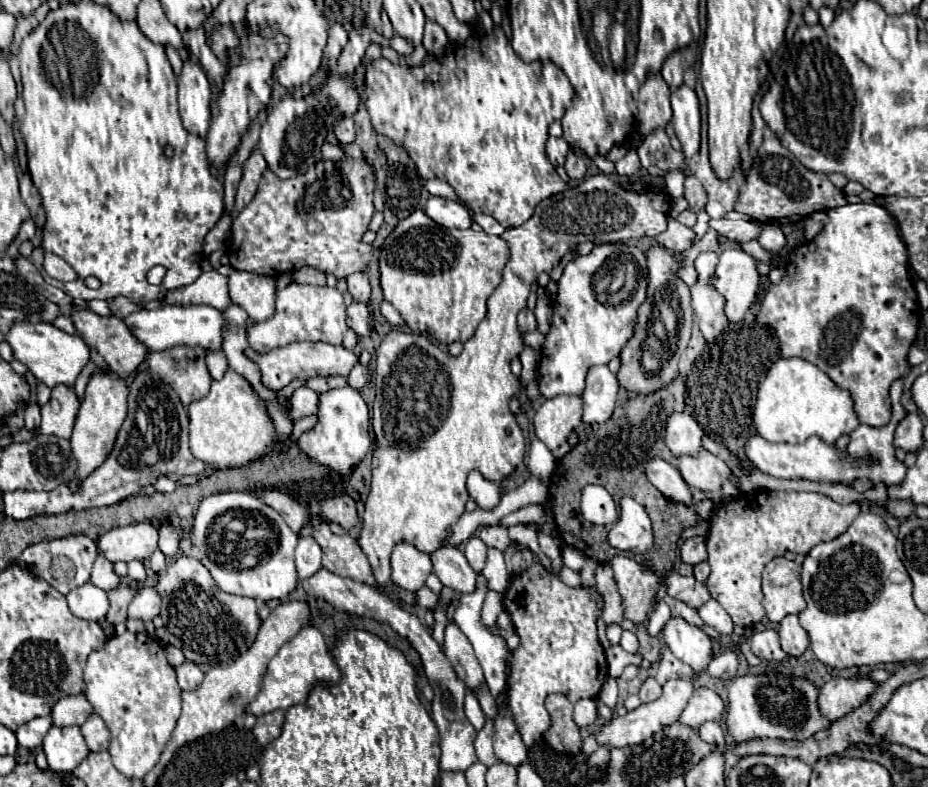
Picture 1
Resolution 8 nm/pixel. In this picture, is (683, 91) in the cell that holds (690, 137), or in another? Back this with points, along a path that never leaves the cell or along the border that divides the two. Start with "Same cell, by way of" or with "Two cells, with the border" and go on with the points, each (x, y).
Same cell, by way of (693, 122)

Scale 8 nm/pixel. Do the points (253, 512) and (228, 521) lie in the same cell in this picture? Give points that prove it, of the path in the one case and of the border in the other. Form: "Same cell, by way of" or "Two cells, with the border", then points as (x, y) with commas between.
Same cell, by way of (238, 513)

